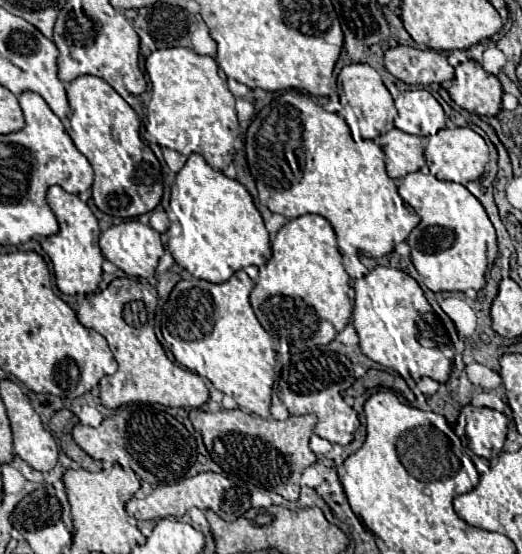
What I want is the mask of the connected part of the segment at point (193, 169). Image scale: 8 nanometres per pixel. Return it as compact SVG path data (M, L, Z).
M191 155L177 173L168 215L173 225L167 229L167 249L177 265L197 279L225 283L235 271L247 265L259 267L271 257L269 233L249 191L239 181L213 171L201 155Z

